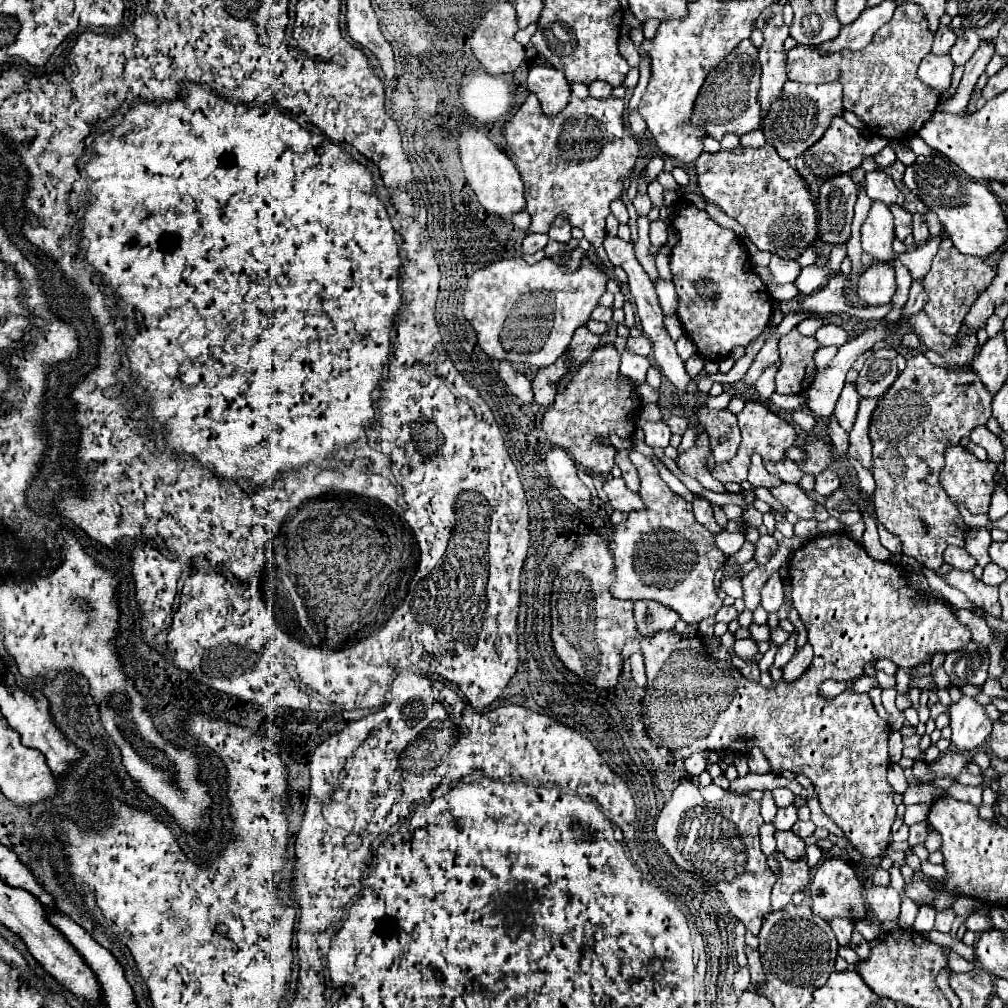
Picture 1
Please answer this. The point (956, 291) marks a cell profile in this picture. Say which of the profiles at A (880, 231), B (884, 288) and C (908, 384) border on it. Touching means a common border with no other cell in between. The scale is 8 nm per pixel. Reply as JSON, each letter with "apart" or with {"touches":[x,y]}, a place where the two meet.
{"A":"apart","B":"apart","C":"apart"}

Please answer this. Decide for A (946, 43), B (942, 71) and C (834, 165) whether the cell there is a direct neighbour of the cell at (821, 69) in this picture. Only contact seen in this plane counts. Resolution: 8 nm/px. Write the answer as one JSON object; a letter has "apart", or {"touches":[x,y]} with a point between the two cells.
{"A":{"touches":[932,43]},"B":{"touches":[922,81]},"C":{"touches":[882,137]}}

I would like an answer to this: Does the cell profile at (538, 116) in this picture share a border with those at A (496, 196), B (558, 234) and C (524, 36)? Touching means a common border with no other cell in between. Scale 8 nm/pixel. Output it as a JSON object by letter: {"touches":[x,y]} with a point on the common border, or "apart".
{"A":{"touches":[521,181]},"B":{"touches":[556,216]},"C":"apart"}

